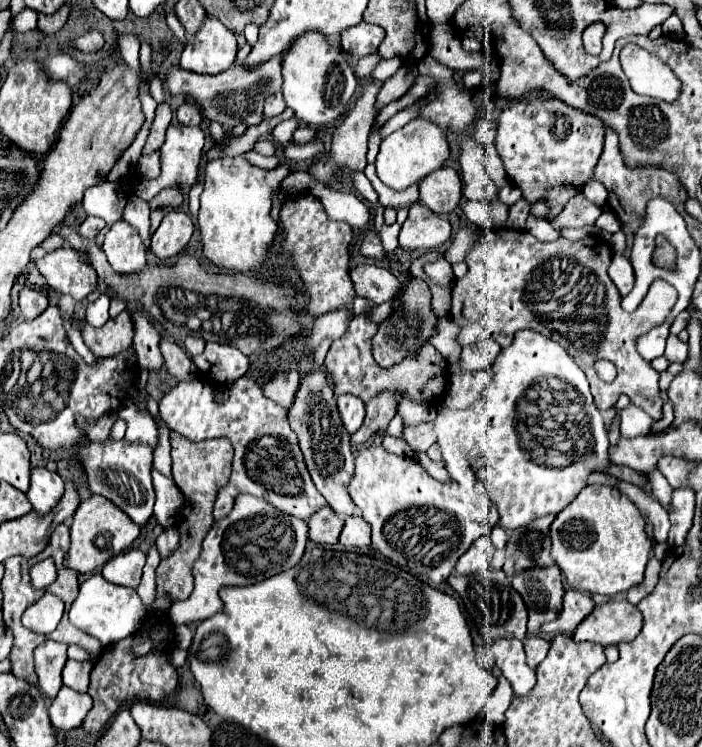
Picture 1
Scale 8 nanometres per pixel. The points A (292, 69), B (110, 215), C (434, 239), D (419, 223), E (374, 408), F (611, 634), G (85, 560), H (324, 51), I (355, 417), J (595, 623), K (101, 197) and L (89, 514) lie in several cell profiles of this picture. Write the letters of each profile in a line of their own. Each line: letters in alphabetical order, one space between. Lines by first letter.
A H
B K
C D
E
F J
G L
I

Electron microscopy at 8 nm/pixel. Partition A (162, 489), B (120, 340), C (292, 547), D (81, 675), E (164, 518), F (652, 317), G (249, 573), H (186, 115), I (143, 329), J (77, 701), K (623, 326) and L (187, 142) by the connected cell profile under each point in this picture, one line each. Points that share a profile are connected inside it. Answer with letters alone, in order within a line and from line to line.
A E
B
C G
D
F K
H
I
J
L

